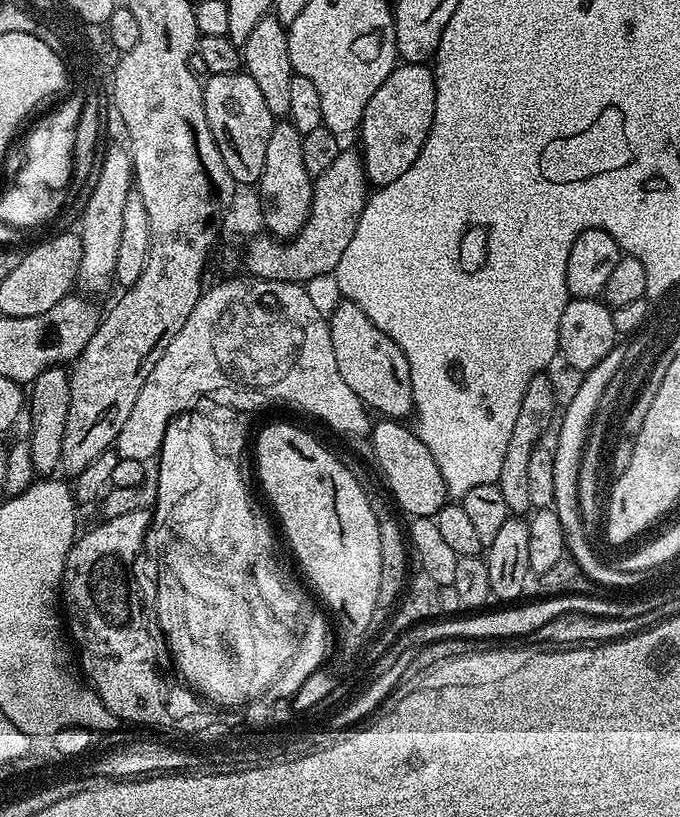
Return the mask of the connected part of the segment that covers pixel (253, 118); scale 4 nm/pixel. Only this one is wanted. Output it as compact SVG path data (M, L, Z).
M243 70L230 74L211 74L203 81L203 86L206 122L210 122L210 134L214 134L214 142L222 154L222 162L226 162L226 170L230 170L237 185L259 185L262 166L266 166L266 146L270 142L270 130L274 123L270 106L266 106L266 98L262 98L262 90L258 90L254 78L250 78Z

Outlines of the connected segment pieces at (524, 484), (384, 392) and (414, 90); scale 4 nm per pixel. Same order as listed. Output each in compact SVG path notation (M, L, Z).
M544 374L535 376L530 382L530 386L526 386L526 398L522 398L522 406L518 409L518 419L514 422L510 443L506 446L506 458L502 458L502 474L498 483L502 495L506 498L509 513L516 518L533 511L529 489L530 454L534 454L534 446L539 442L540 437L553 427L558 416L556 388L546 377L547 375Z
M341 299L340 305L330 312L330 338L334 342L334 358L338 362L338 374L346 381L346 386L358 394L358 398L366 406L380 411L384 418L403 421L413 415L416 403L410 378L410 362L406 362L406 354L385 332L378 330L370 318L357 304Z
M397 63L396 69L367 103L358 132L362 136L360 150L369 185L383 186L394 182L394 178L402 178L402 174L414 166L414 158L418 158L430 134L435 105L436 78L433 69L428 64Z

